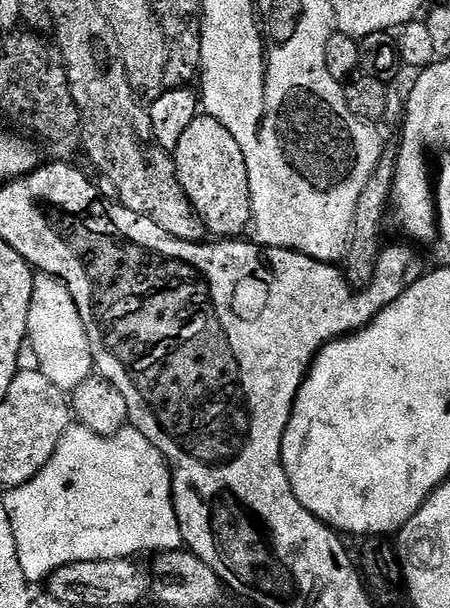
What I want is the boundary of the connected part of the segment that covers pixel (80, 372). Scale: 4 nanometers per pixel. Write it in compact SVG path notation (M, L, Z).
M40 272L32 280L32 299L28 317L27 341L36 357L35 365L41 374L59 390L71 392L87 378L93 377L92 349L88 343L88 333L82 324L82 316L74 304L68 289L58 279Z

